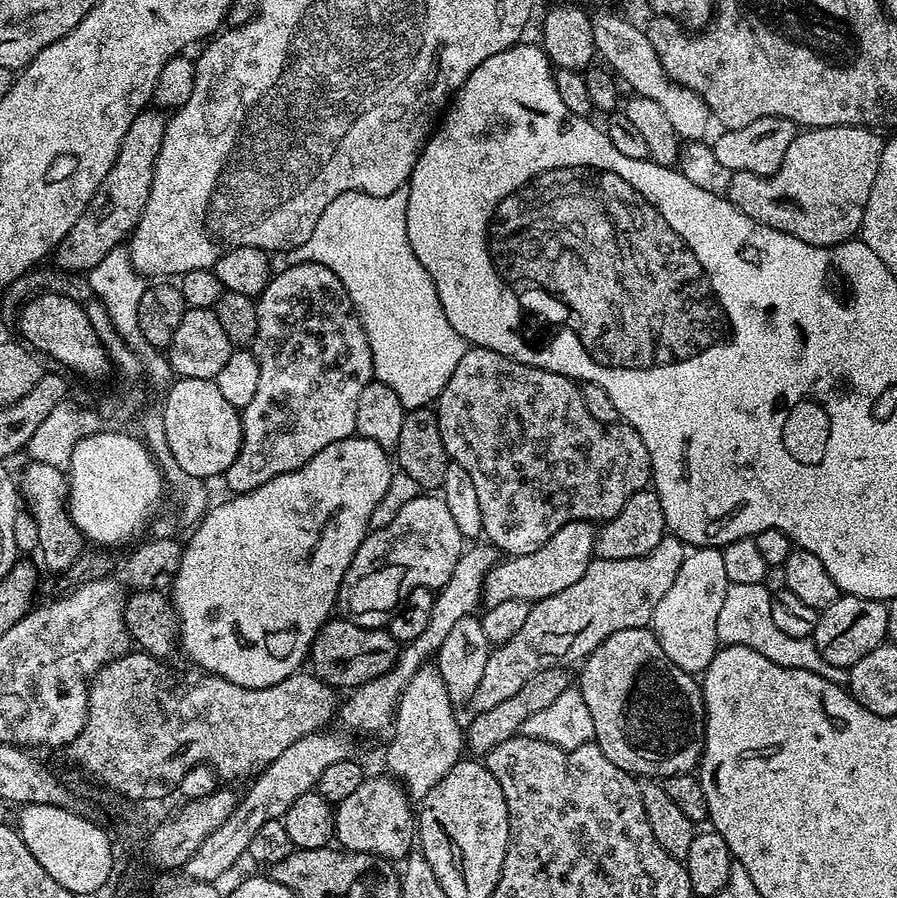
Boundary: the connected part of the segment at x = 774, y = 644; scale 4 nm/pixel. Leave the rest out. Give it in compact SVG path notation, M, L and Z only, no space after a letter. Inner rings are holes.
M729 584L726 598L723 599L722 610L717 622L717 638L721 645L746 646L750 650L758 650L762 658L770 658L770 662L778 662L778 666L786 666L790 670L810 670L826 682L847 685L848 669L830 666L826 658L816 648L812 638L790 638L782 630L778 630L774 617L770 614L773 593L764 589L763 584Z

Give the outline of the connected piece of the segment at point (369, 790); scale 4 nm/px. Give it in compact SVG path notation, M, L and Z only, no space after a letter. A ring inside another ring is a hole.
M369 775L350 798L335 805L334 840L345 852L369 852L396 862L413 847L414 812L408 809L410 797L403 787L391 775L383 775Z

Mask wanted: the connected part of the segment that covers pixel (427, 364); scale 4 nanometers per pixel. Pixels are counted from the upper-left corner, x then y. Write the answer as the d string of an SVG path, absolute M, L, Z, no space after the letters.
M407 187L385 196L371 196L365 192L338 194L338 198L322 210L314 234L306 238L302 256L304 260L326 266L338 274L366 330L372 351L373 377L390 386L390 390L398 394L398 402L402 402L404 409L411 410L429 407L442 394L446 382L450 382L450 374L454 374L458 362L462 362L462 354L468 352L470 345L454 326L450 326L434 282L430 274L426 274L426 266L422 266L422 262L414 258L414 250L410 250L410 238L406 234L407 205Z

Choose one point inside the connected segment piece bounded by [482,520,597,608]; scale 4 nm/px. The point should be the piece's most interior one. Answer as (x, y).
(559, 562)

